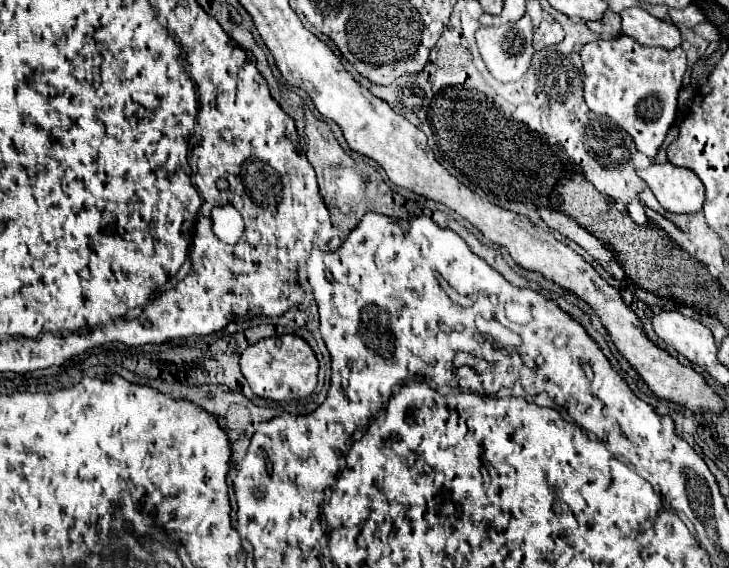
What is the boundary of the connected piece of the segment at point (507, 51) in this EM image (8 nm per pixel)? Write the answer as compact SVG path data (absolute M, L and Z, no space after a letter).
M528 13L522 15L522 19L514 21L514 23L506 23L506 25L492 25L492 27L480 27L476 31L476 43L480 49L480 55L488 67L488 71L492 73L492 77L496 77L502 83L510 83L510 81L518 81L530 67L530 59L534 55L534 47L532 47L532 19Z

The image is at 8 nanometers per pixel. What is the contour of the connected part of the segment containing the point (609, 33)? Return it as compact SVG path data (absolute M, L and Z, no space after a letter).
M608 9L602 19L598 19L598 21L586 21L586 25L594 33L600 33L602 37L616 37L620 33L620 15Z

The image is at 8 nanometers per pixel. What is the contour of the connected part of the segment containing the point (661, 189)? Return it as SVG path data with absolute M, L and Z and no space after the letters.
M652 163L646 169L638 169L638 175L650 185L652 193L656 195L658 203L672 213L696 213L704 205L704 187L698 175L690 169L674 167L672 163Z

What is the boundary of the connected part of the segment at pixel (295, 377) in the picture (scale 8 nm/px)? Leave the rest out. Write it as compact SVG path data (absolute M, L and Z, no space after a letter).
M282 335L262 339L250 345L240 355L242 375L250 383L252 391L258 397L266 397L272 401L284 399L306 399L316 389L316 375L318 375L318 361L310 345L298 335Z

